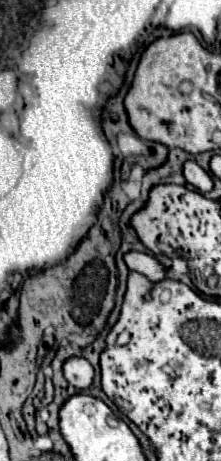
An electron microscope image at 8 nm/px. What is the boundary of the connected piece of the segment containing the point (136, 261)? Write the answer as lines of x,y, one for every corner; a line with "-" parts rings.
130,250
124,254
124,262
130,270
136,270
140,274
144,274
146,278
150,280
162,280
164,278
164,268
158,264
158,260
150,254
144,254
144,252
136,252
136,250

